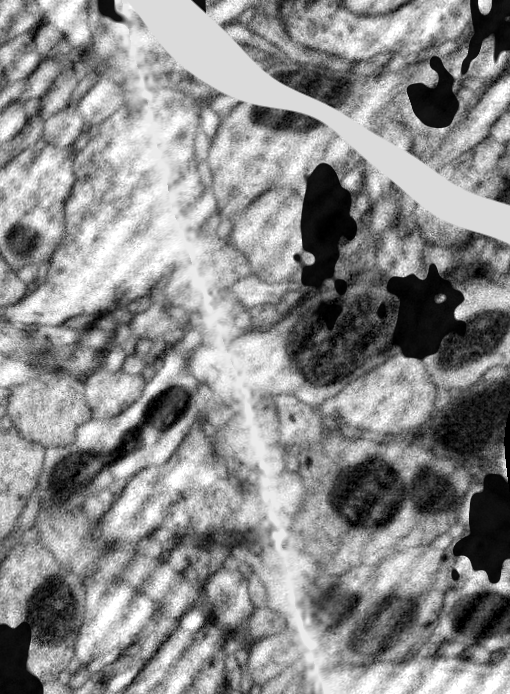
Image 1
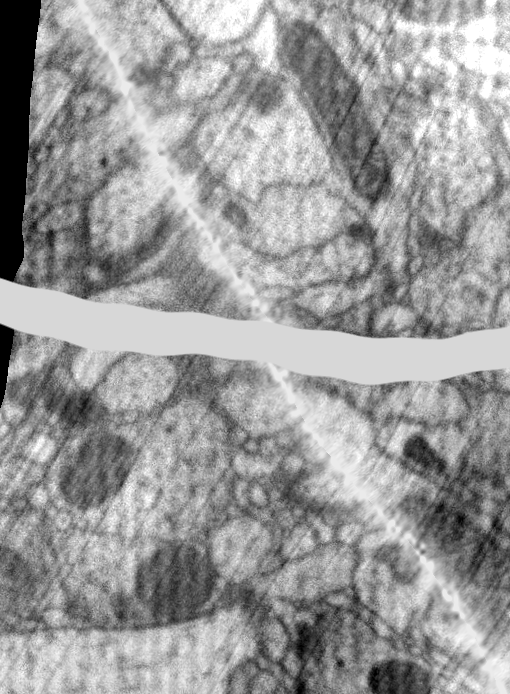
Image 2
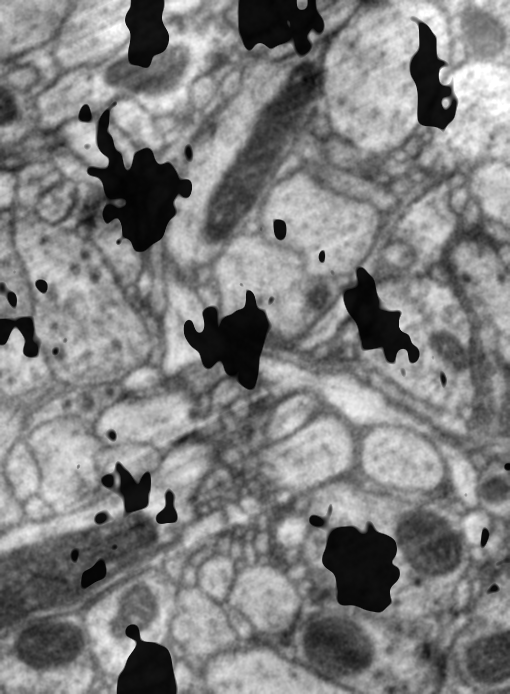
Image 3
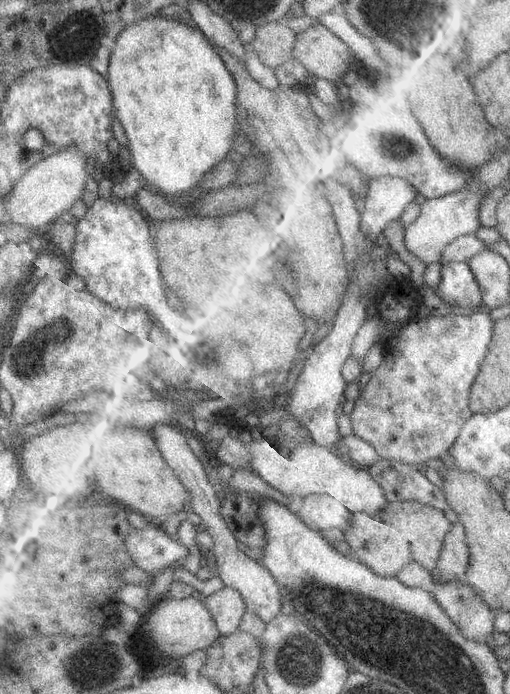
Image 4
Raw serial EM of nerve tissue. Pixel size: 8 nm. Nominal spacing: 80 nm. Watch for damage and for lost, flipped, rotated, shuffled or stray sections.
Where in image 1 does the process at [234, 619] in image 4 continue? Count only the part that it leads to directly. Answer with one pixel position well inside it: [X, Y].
[227, 597]

